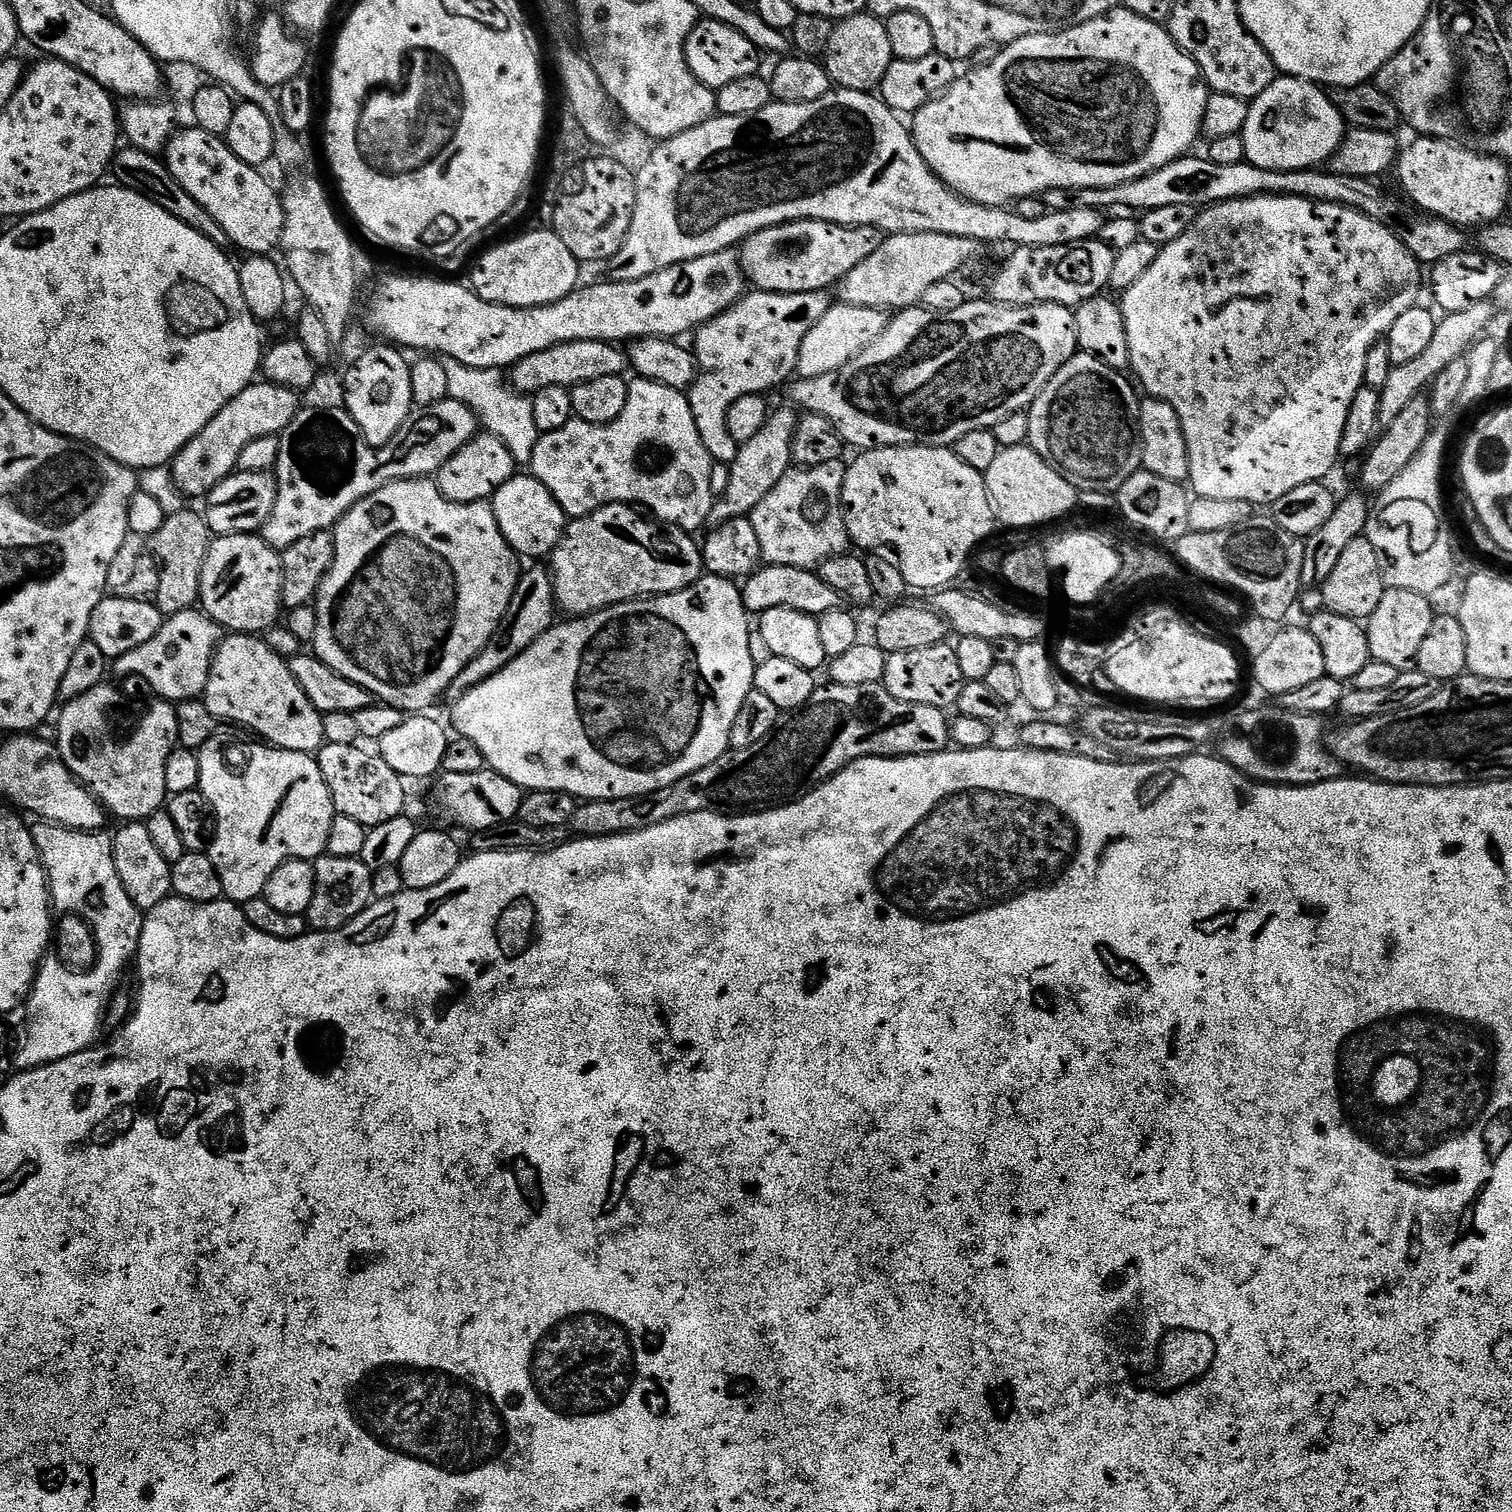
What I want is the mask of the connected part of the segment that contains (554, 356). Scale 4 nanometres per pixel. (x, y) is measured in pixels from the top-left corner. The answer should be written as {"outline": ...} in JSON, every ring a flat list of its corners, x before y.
{"outline":[[579,340,555,344,550,346,550,350,538,350,538,354,522,358,511,369,510,380,513,380,521,388,517,389,524,394,546,390,546,386,562,386,571,390,576,384,594,382,594,378,624,376,629,368,630,361,623,347,607,340]]}

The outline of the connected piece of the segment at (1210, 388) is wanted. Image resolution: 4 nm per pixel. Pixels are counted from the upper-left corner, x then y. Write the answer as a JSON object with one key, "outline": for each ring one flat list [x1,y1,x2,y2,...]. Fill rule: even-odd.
{"outline":[[1261,194,1258,196,1243,196,1237,200,1227,200,1221,204,1207,205,1197,215,1196,220,1190,226,1190,230,1186,230,1186,234,1182,234,1182,238,1174,238,1174,242,1170,242,1165,248,1160,249,1158,258,1154,262,1154,266,1150,266,1150,270,1146,270,1146,274,1142,274,1142,278,1138,278,1138,282,1134,282,1134,286,1130,286,1130,290,1126,290,1122,294,1122,307,1124,309,1124,321,1126,322,1126,338,1130,346,1130,358,1132,359,1131,371,1136,372,1135,379,1140,379,1139,387,1145,388,1149,397,1166,402,1170,406,1174,406,1174,410,1178,414,1178,418,1182,422,1182,434,1186,438,1186,450,1188,451,1188,475,1190,477,1190,488,1196,496,1202,498,1227,498,1241,499,1242,502,1250,502,1253,506,1270,506,1278,498,1282,498,1282,494,1290,494,1290,490,1294,490,1297,486,1306,486,1323,481,1324,476,1328,476,1335,466,1336,460,1341,459,1340,447,1342,446,1342,430,1346,430,1346,414,1350,414,1350,406,1354,402,1354,398,1358,394,1360,388,1365,387,1364,375,1366,374,1366,356,1370,354,1370,350,1378,343,1381,343,1387,337,1390,326,1394,326,1394,322,1398,322,1398,318,1402,314,1406,314,1406,310,1417,307,1420,296,1420,271,1422,265,1412,256,1406,245,1396,236,1395,231,1375,221,1374,218,1368,217,1366,213,1350,208,1342,203,1333,204,1326,201,1311,200,1307,196,1285,195,1285,194]]}

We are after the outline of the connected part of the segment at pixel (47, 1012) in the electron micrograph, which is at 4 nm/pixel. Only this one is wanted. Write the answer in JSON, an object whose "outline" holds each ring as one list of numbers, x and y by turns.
{"outline":[[36,822,31,825,34,846,40,851,40,861,44,863,44,872,48,876,48,891,55,911,60,914,80,916,92,926,96,936,96,963,87,970,73,970,58,958,48,958,41,963,36,979,32,982,32,991,26,1001,26,1012,32,1016,32,1028,28,1027,28,1044,24,1052,14,1052,17,1069,31,1070,41,1068,43,1064,53,1064,67,1056,86,1052,97,1043,96,1035,100,1032,100,1023,104,1020,104,1011,120,984,120,975,124,967,133,963,136,949,140,947,140,932,144,928,145,913,137,908,136,903,126,894,122,878,114,866,112,836,103,831,79,832,76,828,66,828,63,824]]}

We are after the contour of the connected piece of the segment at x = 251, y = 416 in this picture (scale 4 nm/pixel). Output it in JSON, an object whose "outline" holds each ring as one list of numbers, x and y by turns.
{"outline":[[253,382,242,394,238,394,196,435,171,461,172,476,176,484,188,496,207,497,226,477,236,471,238,454,254,442,254,438,279,436,302,407,297,393,271,382]]}

